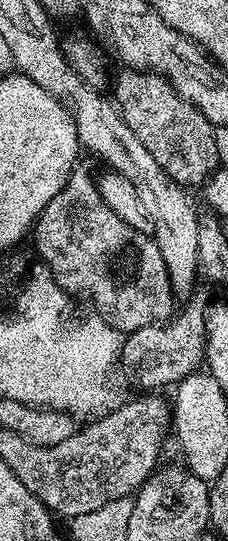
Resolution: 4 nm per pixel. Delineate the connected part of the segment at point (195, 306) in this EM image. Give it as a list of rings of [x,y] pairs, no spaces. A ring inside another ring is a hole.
[[[198,290],[189,300],[191,300],[181,311],[181,315],[176,314],[170,321],[158,325],[146,325],[137,328],[128,334],[123,342],[122,362],[133,369],[138,383],[145,391],[159,391],[159,388],[167,385],[177,385],[189,374],[198,372],[206,360],[206,341],[207,341],[207,301],[208,295]]]

